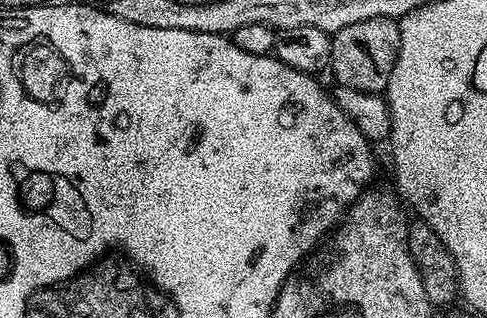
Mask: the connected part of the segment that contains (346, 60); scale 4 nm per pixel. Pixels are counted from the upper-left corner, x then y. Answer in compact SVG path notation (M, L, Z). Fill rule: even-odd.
M368 18L364 22L352 22L352 26L344 26L333 33L328 72L338 79L341 87L382 94L388 86L388 78L392 78L392 66L396 66L399 54L400 30L397 19Z

